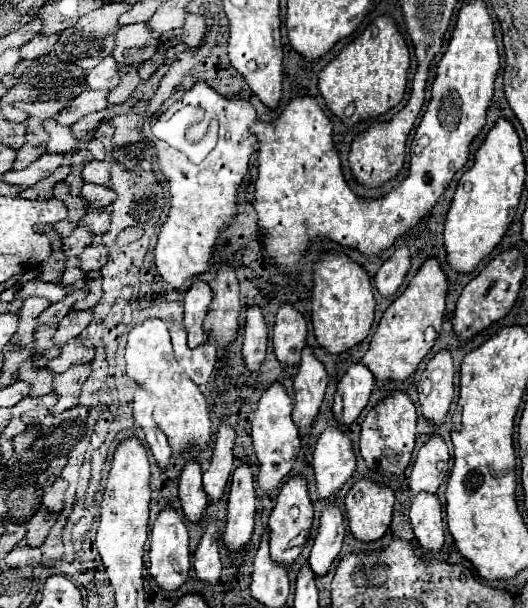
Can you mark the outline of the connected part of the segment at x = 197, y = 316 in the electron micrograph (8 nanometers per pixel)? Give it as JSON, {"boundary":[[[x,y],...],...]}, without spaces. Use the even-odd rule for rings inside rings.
{"boundary":[[[196,281],[192,285],[192,289],[188,289],[184,293],[184,327],[188,331],[188,347],[190,349],[202,345],[206,339],[202,325],[208,315],[210,301],[212,301],[212,289],[200,281]]]}

